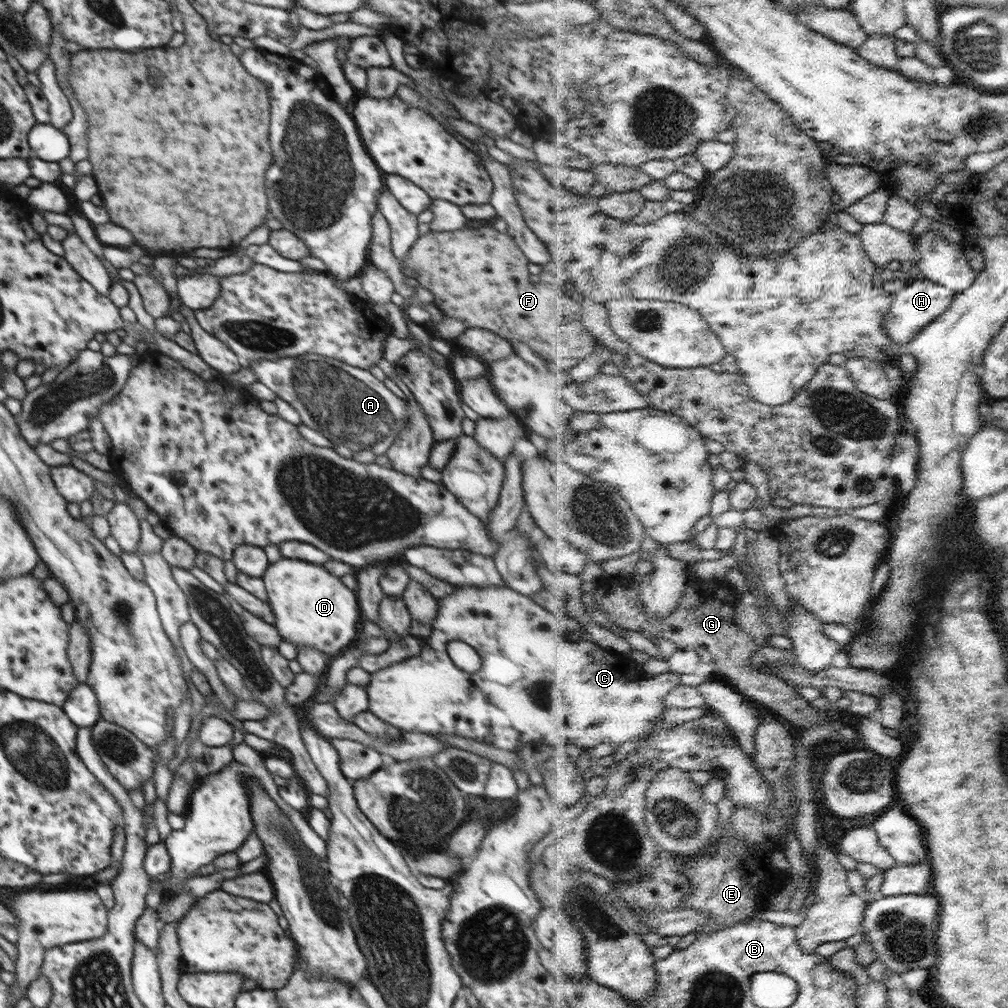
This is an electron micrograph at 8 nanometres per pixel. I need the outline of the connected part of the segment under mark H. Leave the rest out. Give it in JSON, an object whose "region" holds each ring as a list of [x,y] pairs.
{"region":[[[922,278],[916,281],[911,280],[897,294],[895,305],[892,306],[892,314],[887,318],[888,335],[892,335],[894,343],[900,343],[908,348],[926,327],[935,322],[936,318],[940,318],[940,314],[948,313],[948,310],[951,310],[954,300],[956,300],[956,292],[950,290],[948,286]]]}

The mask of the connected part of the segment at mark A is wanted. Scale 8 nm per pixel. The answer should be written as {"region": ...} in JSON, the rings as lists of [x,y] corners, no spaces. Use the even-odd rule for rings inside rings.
{"region":[[[311,353],[278,360],[250,361],[244,365],[254,372],[259,382],[274,391],[278,398],[291,404],[298,411],[305,426],[320,432],[335,446],[344,445],[352,452],[368,450],[377,456],[386,455],[406,427],[409,418],[407,402],[394,395],[384,383],[374,378],[369,370],[361,370],[340,360]]]}

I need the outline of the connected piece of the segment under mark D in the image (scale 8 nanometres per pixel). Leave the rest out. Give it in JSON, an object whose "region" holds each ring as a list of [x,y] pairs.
{"region":[[[290,558],[270,563],[261,578],[268,593],[267,603],[275,616],[273,625],[283,640],[332,656],[353,645],[361,611],[355,591],[342,584],[340,578],[322,566]]]}

